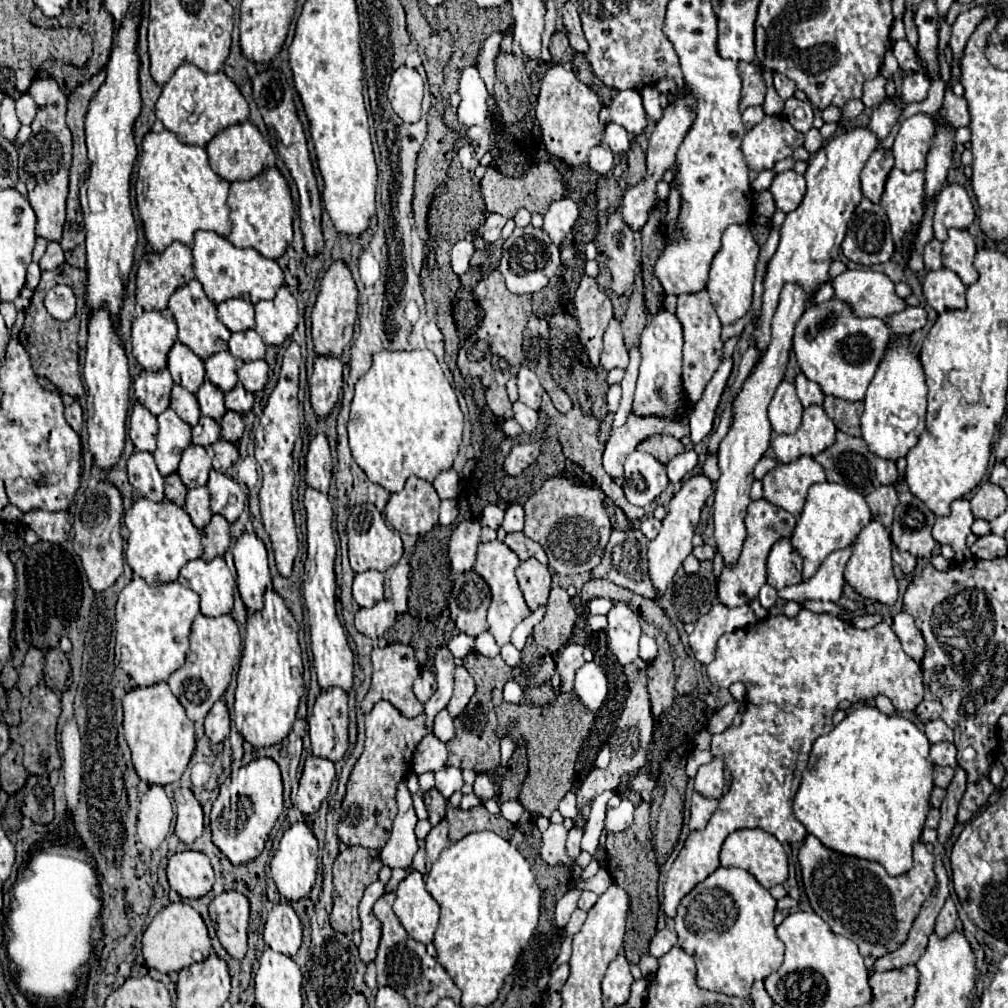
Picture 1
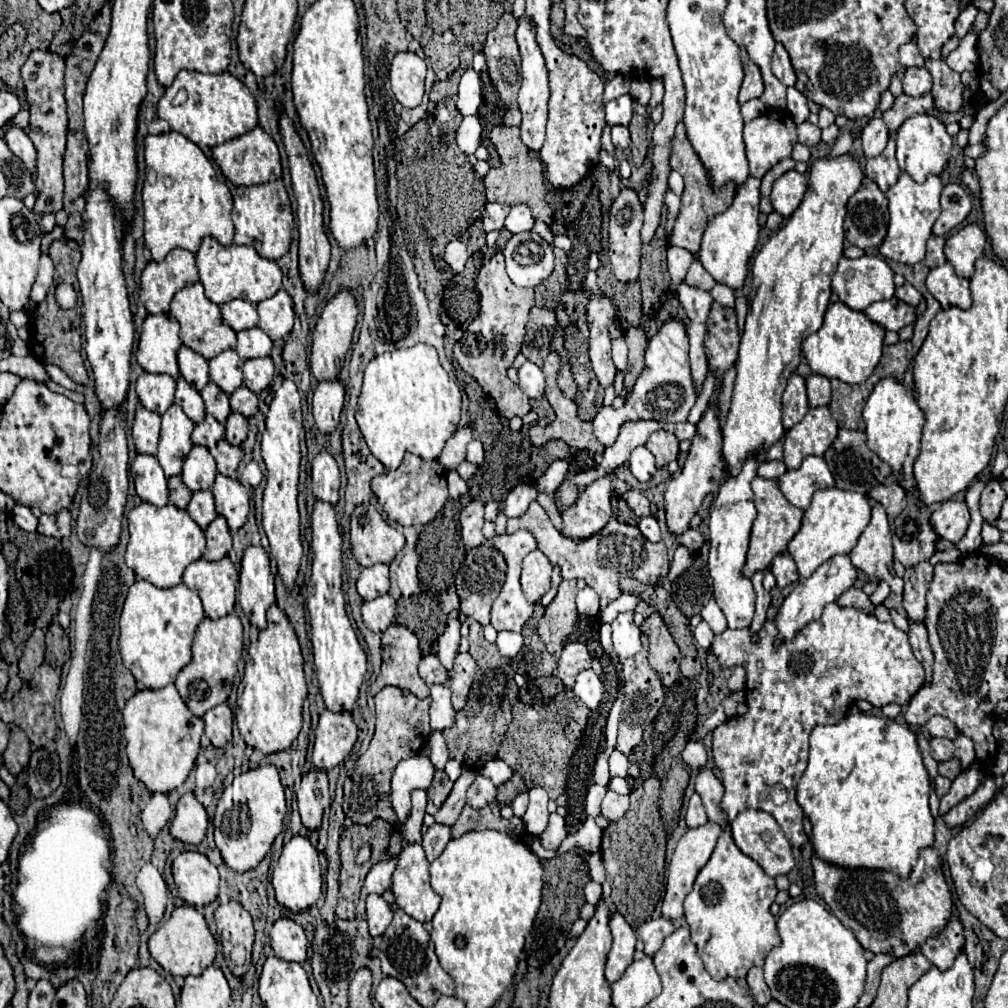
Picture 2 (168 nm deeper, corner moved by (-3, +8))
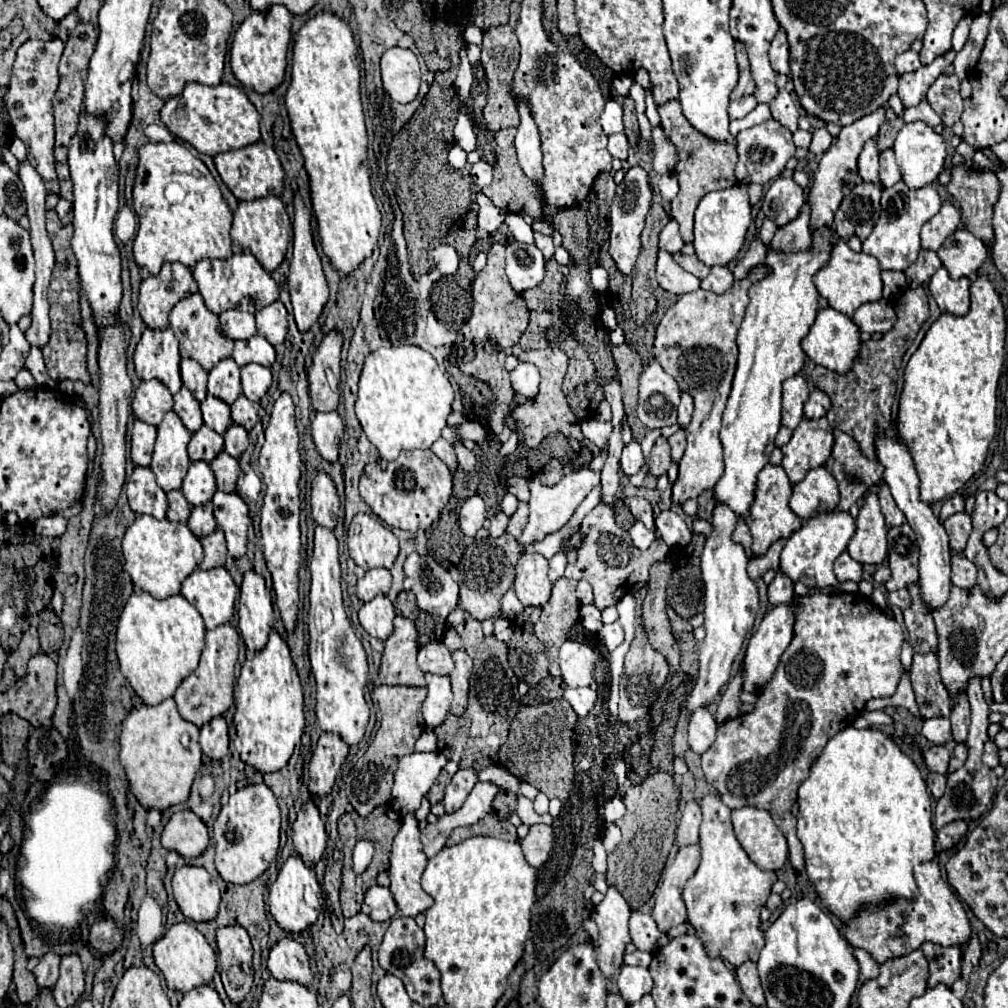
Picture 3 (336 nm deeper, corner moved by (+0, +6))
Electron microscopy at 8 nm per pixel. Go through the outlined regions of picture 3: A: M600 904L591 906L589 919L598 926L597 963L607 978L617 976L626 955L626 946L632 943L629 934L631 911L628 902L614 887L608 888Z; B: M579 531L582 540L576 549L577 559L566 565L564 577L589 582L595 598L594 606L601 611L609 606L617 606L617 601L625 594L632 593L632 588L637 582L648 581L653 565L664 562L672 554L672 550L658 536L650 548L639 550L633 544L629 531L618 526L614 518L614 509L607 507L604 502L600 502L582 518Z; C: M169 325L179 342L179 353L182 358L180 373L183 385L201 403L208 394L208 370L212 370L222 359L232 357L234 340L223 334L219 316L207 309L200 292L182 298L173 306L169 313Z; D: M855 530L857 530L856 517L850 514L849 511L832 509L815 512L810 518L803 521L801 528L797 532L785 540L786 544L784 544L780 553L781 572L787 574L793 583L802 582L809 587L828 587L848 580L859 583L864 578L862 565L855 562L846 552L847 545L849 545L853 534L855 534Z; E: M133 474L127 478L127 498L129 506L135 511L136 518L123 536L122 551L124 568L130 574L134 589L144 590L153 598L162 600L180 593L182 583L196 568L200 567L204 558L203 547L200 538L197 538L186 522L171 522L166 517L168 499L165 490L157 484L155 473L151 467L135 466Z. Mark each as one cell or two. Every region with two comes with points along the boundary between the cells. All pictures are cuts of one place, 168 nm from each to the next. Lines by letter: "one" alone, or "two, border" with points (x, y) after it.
A: one
B: one
C: two, border (182, 359), (187, 357), (195, 359), (207, 371)
D: two, border (845, 550), (833, 563), (836, 583)
E: two, border (136, 515), (144, 513), (158, 519), (163, 516), (165, 517)

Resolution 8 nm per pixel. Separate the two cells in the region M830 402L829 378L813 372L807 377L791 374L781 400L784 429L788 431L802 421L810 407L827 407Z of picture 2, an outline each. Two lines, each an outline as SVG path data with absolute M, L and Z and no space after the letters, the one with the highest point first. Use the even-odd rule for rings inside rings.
M811 373L805 377L808 405L810 407L828 406L831 402L830 379L820 374Z
M791 374L787 380L781 400L782 424L785 430L790 430L795 424L802 421L810 406L808 405L805 377Z

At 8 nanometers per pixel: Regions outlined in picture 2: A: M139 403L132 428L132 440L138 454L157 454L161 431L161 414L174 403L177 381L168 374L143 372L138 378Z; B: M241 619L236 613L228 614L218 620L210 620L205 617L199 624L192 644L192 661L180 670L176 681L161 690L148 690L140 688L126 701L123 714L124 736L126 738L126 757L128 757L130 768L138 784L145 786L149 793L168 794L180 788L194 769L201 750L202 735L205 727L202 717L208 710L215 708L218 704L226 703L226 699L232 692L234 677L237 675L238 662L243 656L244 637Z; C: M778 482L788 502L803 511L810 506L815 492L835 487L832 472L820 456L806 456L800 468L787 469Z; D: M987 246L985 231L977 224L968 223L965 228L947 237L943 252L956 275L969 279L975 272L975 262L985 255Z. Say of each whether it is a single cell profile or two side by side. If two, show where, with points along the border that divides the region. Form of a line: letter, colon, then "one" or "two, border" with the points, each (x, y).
A: two, border (139, 402), (149, 409), (160, 415)
B: two, border (175, 683), (175, 689), (183, 703), (201, 719)
C: one
D: one

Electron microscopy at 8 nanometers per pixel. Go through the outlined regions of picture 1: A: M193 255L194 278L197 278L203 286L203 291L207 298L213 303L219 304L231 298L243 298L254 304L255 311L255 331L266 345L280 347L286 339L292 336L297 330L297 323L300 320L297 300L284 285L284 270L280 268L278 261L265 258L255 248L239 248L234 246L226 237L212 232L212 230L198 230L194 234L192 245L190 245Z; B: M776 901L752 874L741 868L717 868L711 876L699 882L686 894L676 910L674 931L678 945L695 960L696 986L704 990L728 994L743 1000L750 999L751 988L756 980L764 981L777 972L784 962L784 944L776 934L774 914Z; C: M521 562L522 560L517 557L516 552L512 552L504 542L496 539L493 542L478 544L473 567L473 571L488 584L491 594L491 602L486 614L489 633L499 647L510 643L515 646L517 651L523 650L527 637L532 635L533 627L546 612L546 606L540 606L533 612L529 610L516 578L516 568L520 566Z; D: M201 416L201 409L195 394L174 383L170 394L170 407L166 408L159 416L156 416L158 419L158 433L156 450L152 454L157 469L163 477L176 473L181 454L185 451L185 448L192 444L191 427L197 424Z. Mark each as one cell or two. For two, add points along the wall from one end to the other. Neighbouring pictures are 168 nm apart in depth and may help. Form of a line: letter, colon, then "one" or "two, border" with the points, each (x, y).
A: two, border (284, 285), (270, 299), (260, 299), (254, 305)
B: one
C: two, border (531, 612), (512, 630), (509, 638), (510, 642)
D: two, border (170, 406), (180, 417), (191, 426)

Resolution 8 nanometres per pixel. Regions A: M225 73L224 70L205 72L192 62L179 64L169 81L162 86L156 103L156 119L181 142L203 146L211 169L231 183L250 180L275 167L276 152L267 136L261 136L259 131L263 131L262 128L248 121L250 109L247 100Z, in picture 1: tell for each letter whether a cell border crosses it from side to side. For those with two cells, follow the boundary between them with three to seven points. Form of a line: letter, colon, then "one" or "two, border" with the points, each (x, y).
A: two, border (247, 121), (223, 127), (204, 147)

